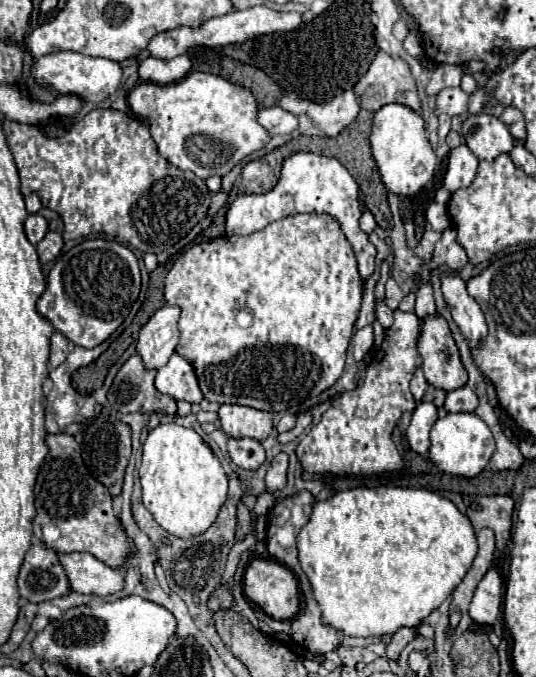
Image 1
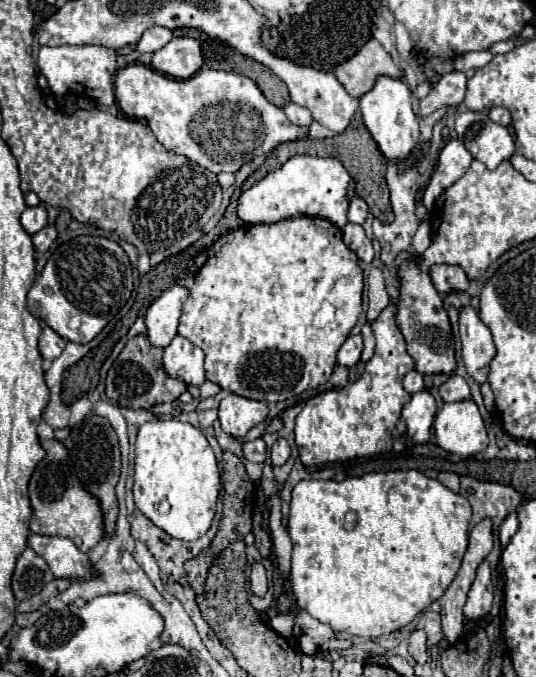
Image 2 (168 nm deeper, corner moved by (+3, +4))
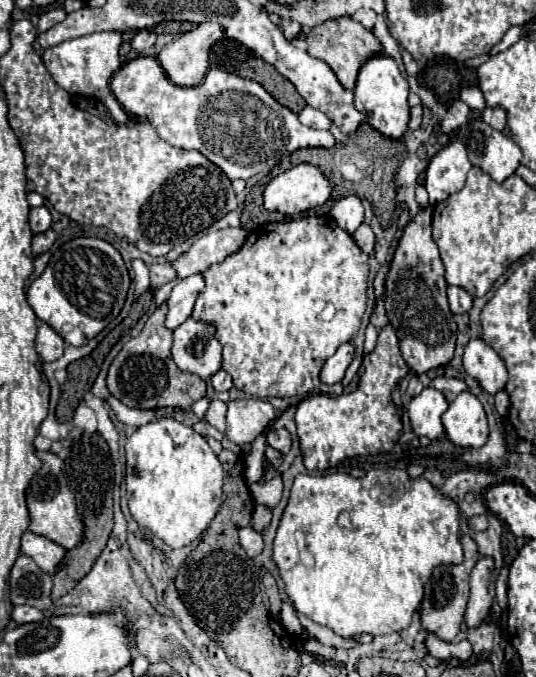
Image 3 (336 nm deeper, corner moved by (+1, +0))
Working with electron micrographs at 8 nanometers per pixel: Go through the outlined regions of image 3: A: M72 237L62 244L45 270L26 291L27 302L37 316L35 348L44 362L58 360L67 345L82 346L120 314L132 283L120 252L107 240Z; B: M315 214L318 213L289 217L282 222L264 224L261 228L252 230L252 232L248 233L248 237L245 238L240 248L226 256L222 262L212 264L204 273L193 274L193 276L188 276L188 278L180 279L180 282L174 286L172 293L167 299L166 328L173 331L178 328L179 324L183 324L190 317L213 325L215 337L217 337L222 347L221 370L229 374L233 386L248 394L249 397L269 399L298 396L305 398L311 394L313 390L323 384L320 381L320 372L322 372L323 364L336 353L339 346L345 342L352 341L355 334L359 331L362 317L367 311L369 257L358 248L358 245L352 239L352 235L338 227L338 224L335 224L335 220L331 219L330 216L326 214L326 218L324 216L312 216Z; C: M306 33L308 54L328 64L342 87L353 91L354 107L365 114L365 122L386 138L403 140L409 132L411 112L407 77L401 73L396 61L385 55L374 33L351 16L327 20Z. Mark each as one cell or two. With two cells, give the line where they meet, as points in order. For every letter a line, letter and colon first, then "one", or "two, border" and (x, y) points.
A: two, border (37, 319), (45, 321), (67, 344)
B: two, border (201, 274), (204, 288), (195, 299), (191, 316)
C: two, border (384, 55), (374, 55), (361, 66), (357, 73), (357, 80), (353, 91)

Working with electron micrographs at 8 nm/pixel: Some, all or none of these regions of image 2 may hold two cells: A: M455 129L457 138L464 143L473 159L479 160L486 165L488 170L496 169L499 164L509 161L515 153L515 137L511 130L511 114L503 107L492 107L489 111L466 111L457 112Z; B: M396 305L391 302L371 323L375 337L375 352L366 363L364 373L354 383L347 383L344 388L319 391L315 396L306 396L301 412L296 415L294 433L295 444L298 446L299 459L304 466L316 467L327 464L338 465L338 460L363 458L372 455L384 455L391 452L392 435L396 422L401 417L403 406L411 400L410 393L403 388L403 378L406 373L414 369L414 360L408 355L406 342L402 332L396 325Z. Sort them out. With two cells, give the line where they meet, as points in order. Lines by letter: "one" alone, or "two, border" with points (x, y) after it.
A: two, border (487, 111), (487, 115), (492, 120), (510, 128)
B: one

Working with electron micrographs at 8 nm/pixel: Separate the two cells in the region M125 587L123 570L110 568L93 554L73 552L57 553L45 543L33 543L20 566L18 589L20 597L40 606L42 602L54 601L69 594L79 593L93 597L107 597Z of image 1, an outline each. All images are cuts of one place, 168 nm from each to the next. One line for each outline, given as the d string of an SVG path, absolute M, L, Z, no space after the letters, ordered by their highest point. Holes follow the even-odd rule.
M33 543L25 553L18 575L18 589L20 597L38 606L73 592L57 551L45 543Z
M73 552L58 555L74 593L107 597L125 587L123 570L110 568L93 554Z

